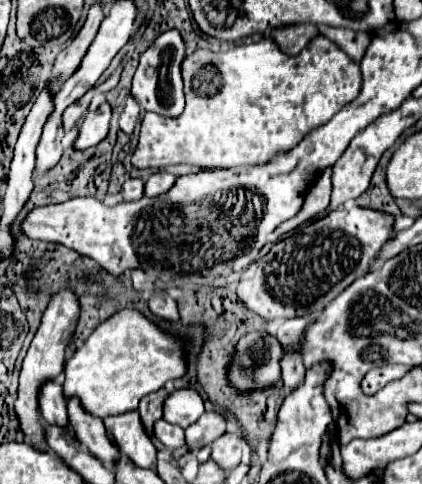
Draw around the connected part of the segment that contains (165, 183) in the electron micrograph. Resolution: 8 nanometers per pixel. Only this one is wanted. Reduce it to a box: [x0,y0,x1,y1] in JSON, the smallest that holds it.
[144,172,176,196]

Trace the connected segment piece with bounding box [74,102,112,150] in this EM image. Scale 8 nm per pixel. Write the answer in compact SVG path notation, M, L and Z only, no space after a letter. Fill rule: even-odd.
M100 104L96 112L88 112L80 124L78 138L74 140L74 150L86 150L102 142L108 134L108 124L110 124L112 108L110 104Z

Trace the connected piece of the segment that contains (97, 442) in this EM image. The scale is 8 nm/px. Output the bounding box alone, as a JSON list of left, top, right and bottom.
[68,398,120,464]

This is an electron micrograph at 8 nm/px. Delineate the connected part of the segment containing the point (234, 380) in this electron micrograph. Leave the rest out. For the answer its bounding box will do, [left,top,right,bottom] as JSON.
[228,330,284,394]

